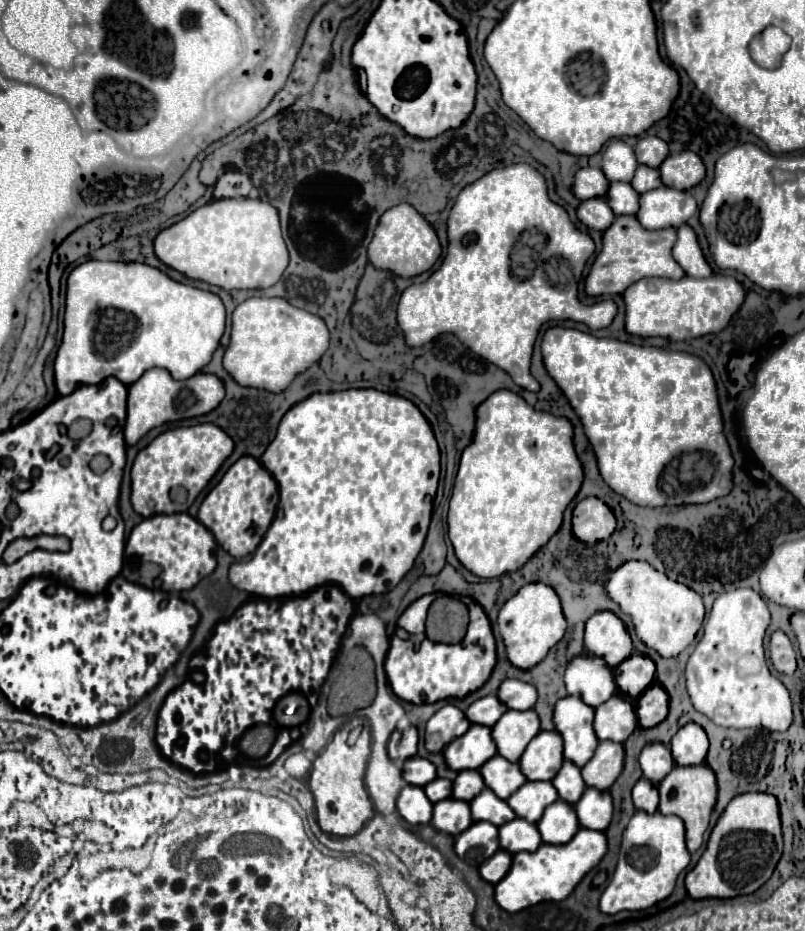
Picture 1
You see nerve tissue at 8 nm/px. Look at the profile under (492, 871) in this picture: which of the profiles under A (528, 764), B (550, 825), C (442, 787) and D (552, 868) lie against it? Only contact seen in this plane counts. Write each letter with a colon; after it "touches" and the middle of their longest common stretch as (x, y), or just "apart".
A: apart
B: apart
C: apart
D: touches (507, 871)

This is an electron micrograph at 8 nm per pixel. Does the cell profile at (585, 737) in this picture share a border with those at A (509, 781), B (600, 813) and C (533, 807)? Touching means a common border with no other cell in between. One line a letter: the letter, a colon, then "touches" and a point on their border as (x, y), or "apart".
A: apart
B: apart
C: apart

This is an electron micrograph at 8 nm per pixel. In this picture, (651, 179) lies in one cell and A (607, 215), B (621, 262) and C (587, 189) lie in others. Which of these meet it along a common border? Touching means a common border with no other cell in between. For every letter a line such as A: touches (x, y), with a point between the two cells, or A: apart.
A: apart
B: apart
C: apart

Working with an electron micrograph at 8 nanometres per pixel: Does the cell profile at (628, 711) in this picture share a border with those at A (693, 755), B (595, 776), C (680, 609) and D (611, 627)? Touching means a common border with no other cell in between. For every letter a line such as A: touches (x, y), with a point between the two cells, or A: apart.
A: apart
B: touches (611, 740)
C: apart
D: apart

